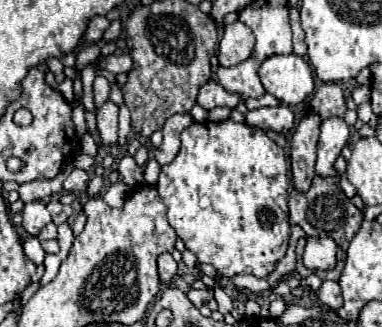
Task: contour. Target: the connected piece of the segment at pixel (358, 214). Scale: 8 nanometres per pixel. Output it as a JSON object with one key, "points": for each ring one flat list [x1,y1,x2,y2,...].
{"points":[[315,177,309,191,305,191,305,193,293,191,291,193,291,197,289,197,289,221,291,221,291,225,299,225,307,235,331,237,333,241,337,241,339,249,345,253,349,241,353,239,353,235,361,227,363,211,359,211,355,205,351,205,351,201,339,189,335,179]]}

